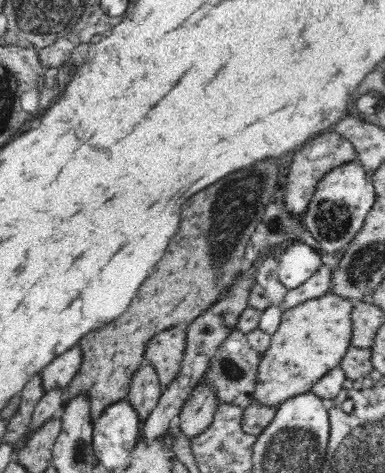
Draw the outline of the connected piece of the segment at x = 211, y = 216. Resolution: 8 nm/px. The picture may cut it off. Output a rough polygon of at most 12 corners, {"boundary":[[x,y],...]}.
{"boundary":[[276,158],[184,202],[128,308],[79,340],[62,406],[127,398],[157,332],[229,291],[284,188]]}

